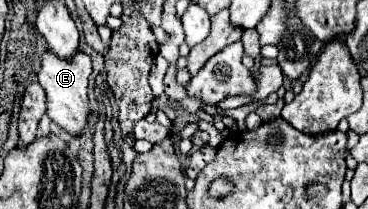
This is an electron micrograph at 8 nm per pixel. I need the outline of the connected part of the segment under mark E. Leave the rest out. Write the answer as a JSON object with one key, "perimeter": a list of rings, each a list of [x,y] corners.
{"perimeter":[[[43,52],[41,70],[37,82],[47,94],[47,116],[65,128],[69,134],[81,134],[89,118],[89,100],[87,100],[87,80],[91,74],[91,58],[85,52],[75,52],[71,58],[59,58],[53,52]]]}

